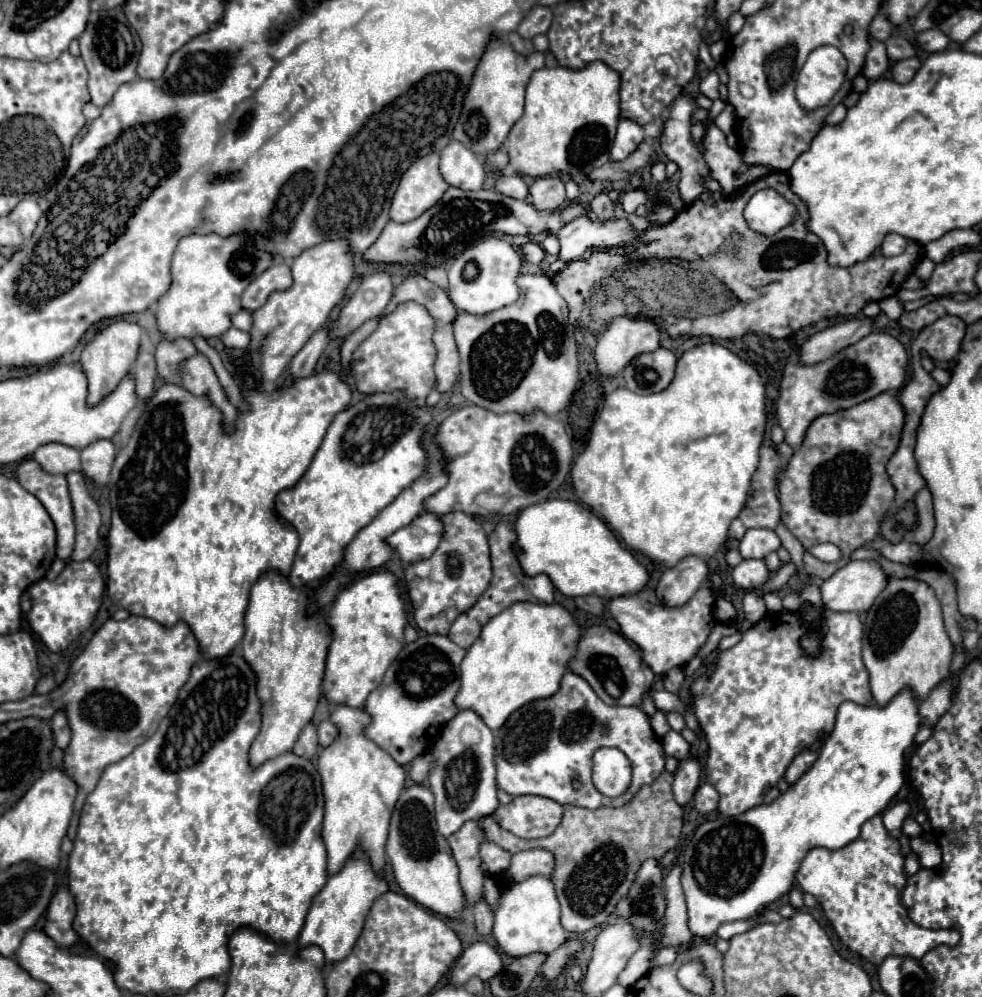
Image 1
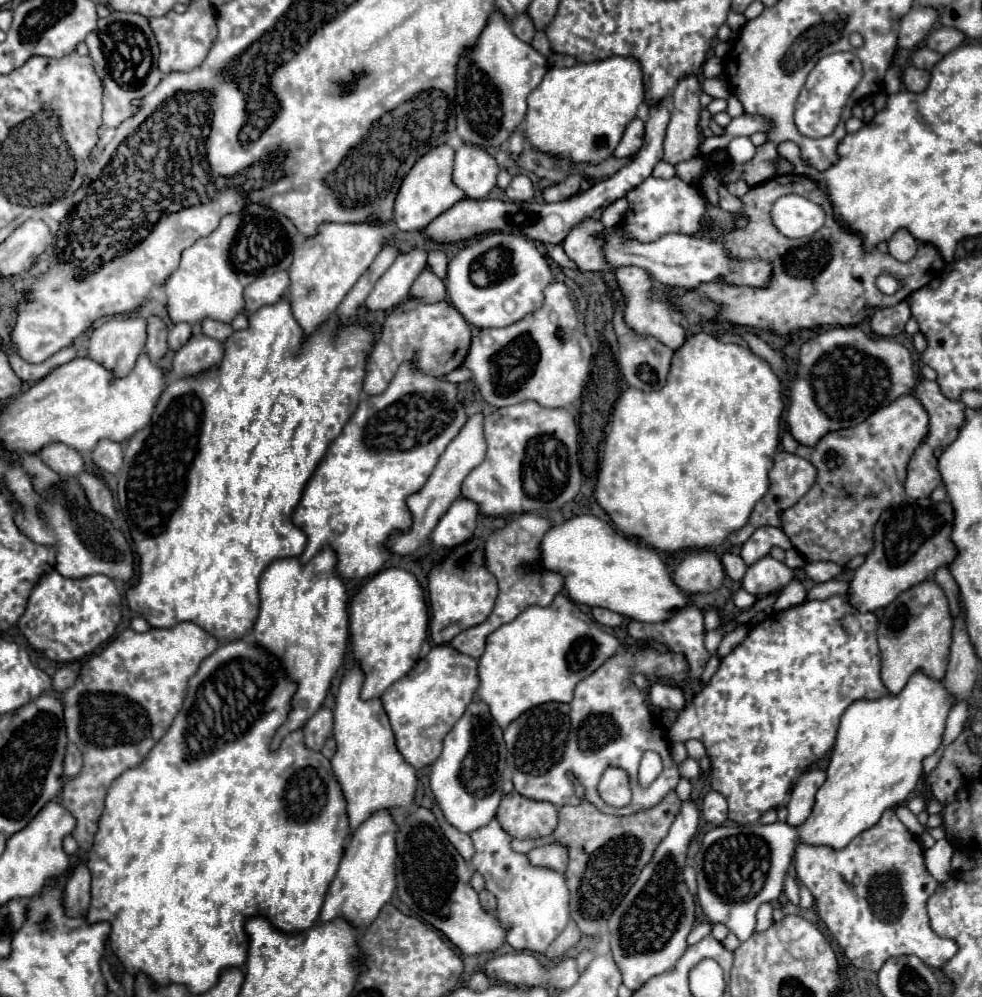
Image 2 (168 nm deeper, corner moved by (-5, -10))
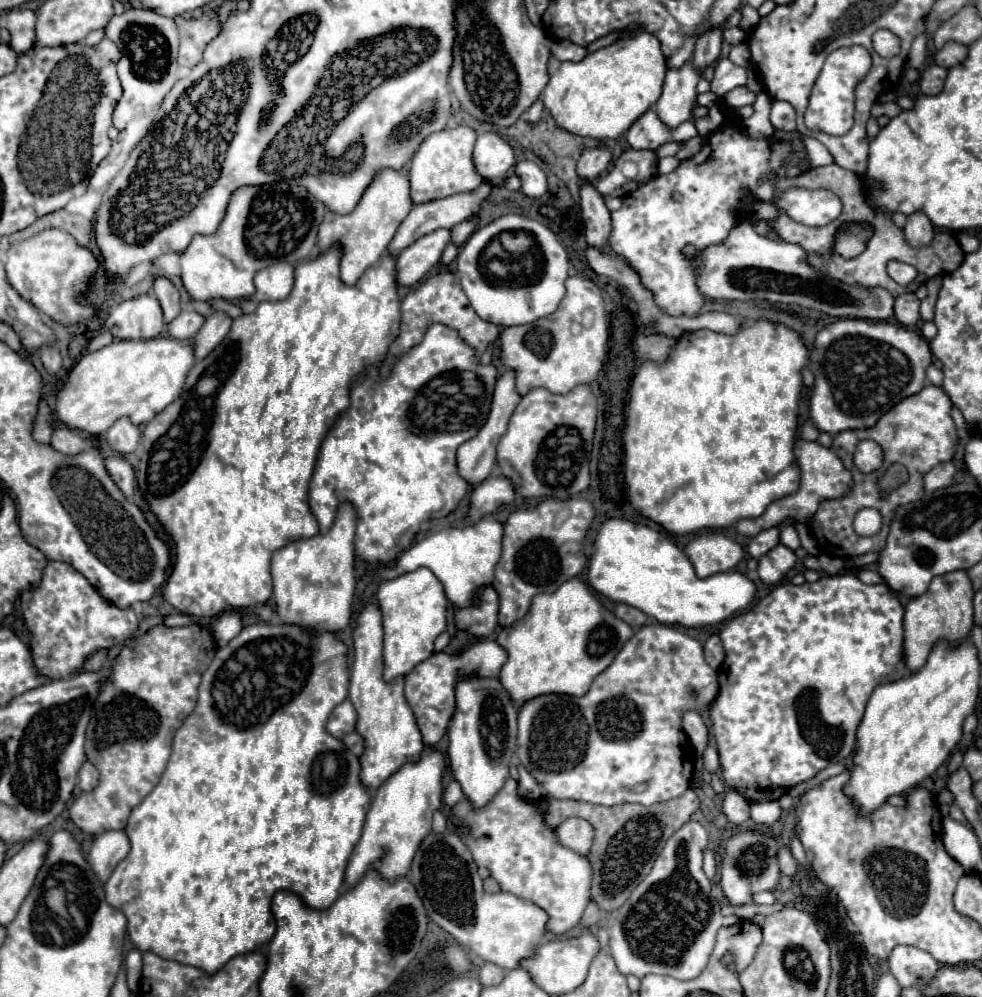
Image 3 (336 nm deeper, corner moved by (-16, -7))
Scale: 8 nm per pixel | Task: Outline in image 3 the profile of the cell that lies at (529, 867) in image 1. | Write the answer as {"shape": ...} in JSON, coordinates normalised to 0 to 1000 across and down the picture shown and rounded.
{"shape":[[[578,820],[570,830],[566,832],[566,841],[574,851],[587,853],[589,857],[599,857],[605,841],[603,828],[593,820]]]}

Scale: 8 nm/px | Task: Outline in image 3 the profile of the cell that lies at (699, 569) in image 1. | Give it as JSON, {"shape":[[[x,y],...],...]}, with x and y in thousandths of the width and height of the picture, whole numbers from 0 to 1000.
{"shape":[[[721,533],[711,537],[699,548],[709,578],[721,580],[725,576],[747,572],[756,562],[756,550],[734,533]]]}

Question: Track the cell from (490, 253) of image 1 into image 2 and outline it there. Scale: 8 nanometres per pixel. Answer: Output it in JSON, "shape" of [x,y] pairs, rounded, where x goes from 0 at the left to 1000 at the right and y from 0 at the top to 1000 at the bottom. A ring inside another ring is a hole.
{"shape":[[[496,234],[488,242],[471,248],[459,262],[455,270],[455,300],[461,304],[461,308],[486,330],[494,328],[516,328],[524,322],[533,320],[535,316],[543,314],[553,306],[553,290],[563,282],[563,276],[559,278],[559,264],[549,254],[545,244],[533,236],[522,234]],[[502,248],[516,248],[520,252],[520,272],[514,276],[508,284],[496,286],[496,288],[484,288],[478,280],[480,264],[486,262],[494,252]]]}

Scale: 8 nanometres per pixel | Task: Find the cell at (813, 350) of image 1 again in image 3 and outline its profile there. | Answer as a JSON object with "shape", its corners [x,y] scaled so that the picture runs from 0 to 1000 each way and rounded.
{"shape":[[[927,293],[919,295],[910,303],[910,319],[919,327],[931,327],[937,321],[935,309],[937,309],[937,301],[931,295],[927,295]]]}

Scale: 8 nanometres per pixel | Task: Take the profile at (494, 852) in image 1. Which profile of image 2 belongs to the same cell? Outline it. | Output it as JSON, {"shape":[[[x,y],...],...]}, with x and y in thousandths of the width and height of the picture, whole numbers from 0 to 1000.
{"shape":[[[500,821],[496,827],[484,831],[480,836],[480,844],[484,848],[484,858],[480,860],[480,870],[494,880],[494,892],[498,892],[506,900],[506,918],[514,930],[518,930],[516,946],[531,954],[539,952],[543,956],[555,956],[555,952],[563,946],[563,942],[575,932],[579,924],[579,892],[575,878],[563,874],[559,870],[541,868],[537,858],[526,856],[520,852],[520,838],[516,838],[506,821]]]}

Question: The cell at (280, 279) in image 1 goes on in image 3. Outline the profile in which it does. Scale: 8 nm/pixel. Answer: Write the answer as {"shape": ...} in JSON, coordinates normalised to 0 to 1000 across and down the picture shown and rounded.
{"shape":[[[283,263],[279,267],[265,271],[259,279],[259,285],[261,285],[259,301],[263,303],[289,301],[297,291],[297,271],[299,267],[291,263]]]}

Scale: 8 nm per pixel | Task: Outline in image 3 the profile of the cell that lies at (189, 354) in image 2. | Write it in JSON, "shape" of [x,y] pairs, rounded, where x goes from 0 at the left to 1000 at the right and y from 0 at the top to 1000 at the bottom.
{"shape":[[[220,313],[218,317],[210,319],[208,327],[198,337],[198,357],[200,361],[208,361],[230,337],[236,327],[236,321],[228,313]]]}

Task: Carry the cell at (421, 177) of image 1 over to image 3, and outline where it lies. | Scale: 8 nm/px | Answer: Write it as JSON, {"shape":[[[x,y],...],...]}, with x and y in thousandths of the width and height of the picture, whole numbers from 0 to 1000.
{"shape":[[[477,126],[466,128],[454,128],[444,134],[438,134],[422,154],[418,166],[415,166],[415,179],[418,179],[418,197],[422,205],[432,205],[448,199],[456,199],[460,195],[473,195],[487,191],[491,185],[491,179],[483,171],[481,162],[481,148],[485,142],[485,132]]]}

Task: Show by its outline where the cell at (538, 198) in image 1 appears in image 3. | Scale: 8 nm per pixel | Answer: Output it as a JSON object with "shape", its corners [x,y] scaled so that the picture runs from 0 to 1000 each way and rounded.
{"shape":[[[607,148],[607,150],[595,150],[591,160],[589,160],[589,177],[595,183],[603,183],[605,179],[611,177],[613,171],[617,171],[617,166],[621,164],[621,150],[619,148]]]}

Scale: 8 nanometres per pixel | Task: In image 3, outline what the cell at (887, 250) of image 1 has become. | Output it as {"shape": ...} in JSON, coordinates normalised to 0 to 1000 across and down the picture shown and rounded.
{"shape":[[[931,213],[925,217],[921,227],[921,239],[929,243],[929,247],[945,247],[951,237],[951,227],[939,213]]]}

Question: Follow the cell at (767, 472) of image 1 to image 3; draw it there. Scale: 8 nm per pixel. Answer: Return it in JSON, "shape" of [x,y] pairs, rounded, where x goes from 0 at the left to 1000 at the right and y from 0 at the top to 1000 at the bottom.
{"shape":[[[811,441],[811,445],[809,445],[809,457],[811,457],[811,465],[813,465],[813,469],[815,470],[814,490],[804,497],[786,504],[776,518],[764,520],[764,522],[754,522],[749,526],[752,536],[756,536],[756,538],[770,538],[772,534],[782,532],[786,528],[792,528],[792,526],[796,526],[801,521],[823,527],[822,525],[831,515],[836,504],[845,502],[845,499],[855,499],[855,497],[864,495],[864,491],[868,487],[866,473],[859,469],[859,465],[855,463],[855,459],[845,449],[839,449],[833,443]]]}

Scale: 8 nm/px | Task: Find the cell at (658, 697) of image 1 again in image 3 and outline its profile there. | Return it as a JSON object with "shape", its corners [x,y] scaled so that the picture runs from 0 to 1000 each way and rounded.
{"shape":[[[851,576],[851,578],[837,578],[833,584],[819,584],[817,588],[809,588],[804,584],[794,586],[780,600],[776,600],[768,610],[741,622],[733,632],[733,642],[739,652],[739,660],[731,672],[733,694],[729,702],[723,706],[725,738],[733,756],[733,768],[735,768],[735,778],[739,788],[754,794],[762,804],[792,802],[804,790],[829,780],[841,768],[864,762],[872,750],[872,730],[878,722],[880,708],[888,692],[900,684],[912,684],[912,680],[921,680],[925,676],[919,658],[919,618],[921,618],[921,610],[914,604],[914,600],[904,592],[904,588],[900,586],[884,588],[876,584],[874,578],[870,576]]]}

